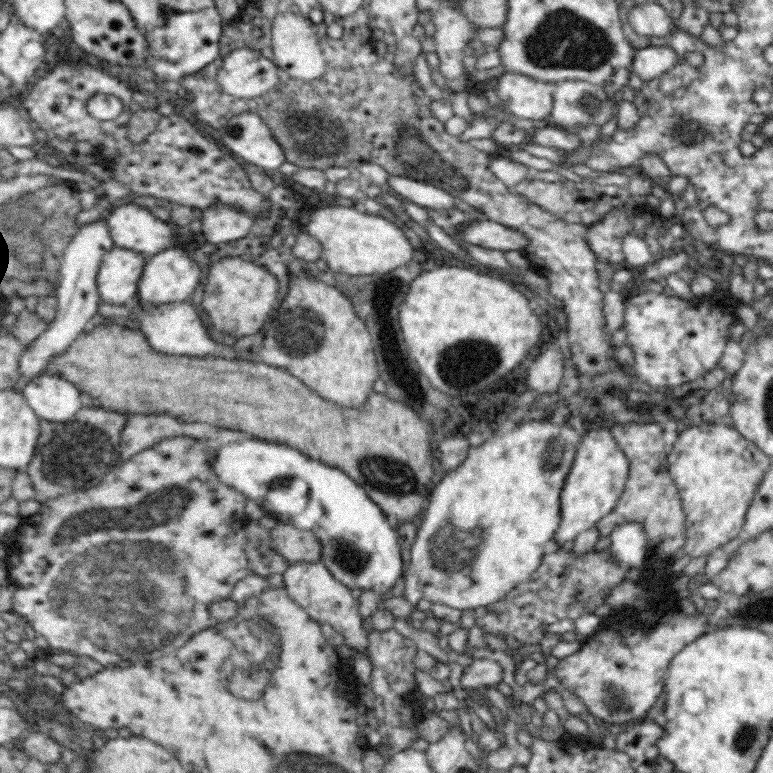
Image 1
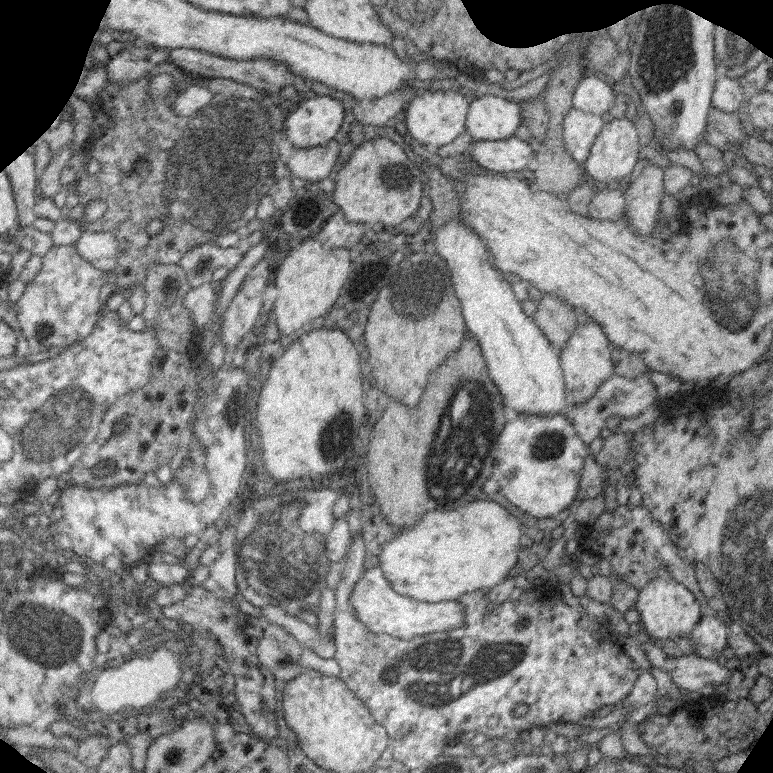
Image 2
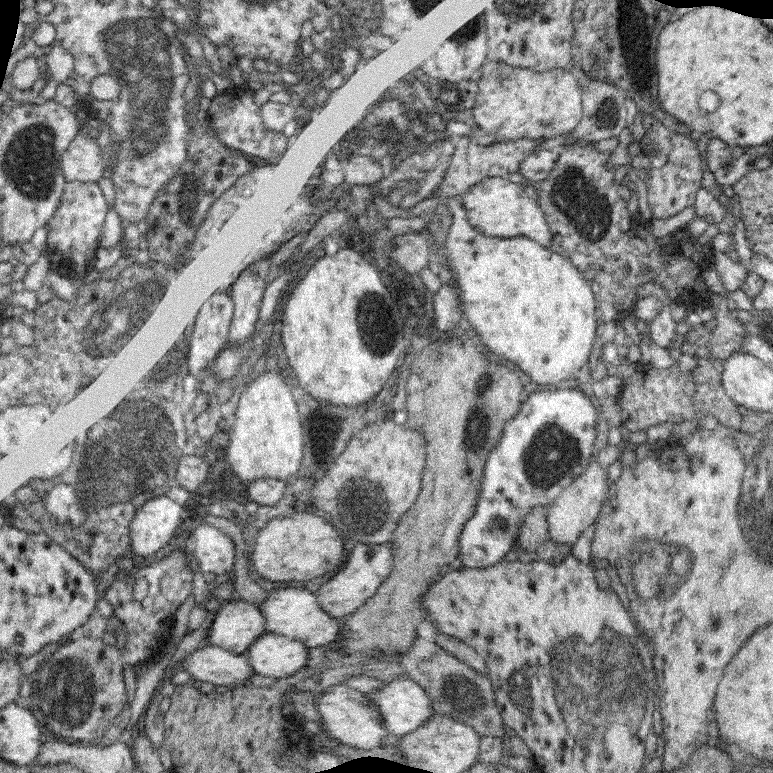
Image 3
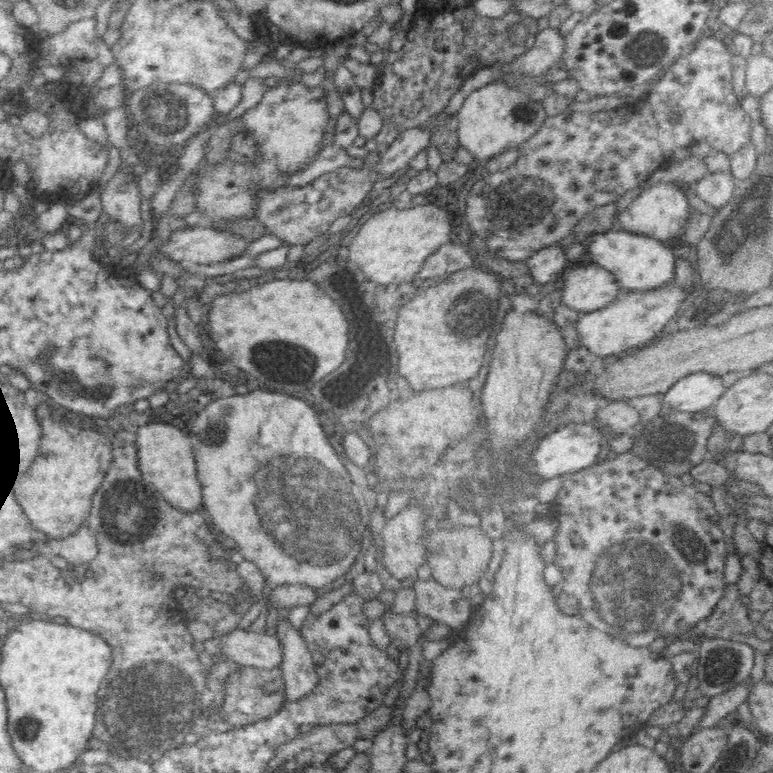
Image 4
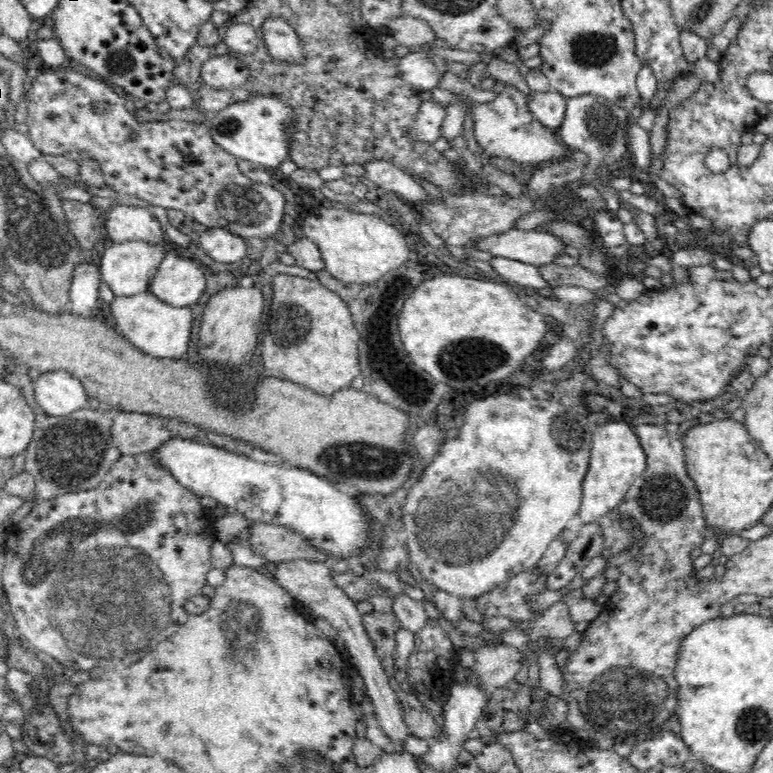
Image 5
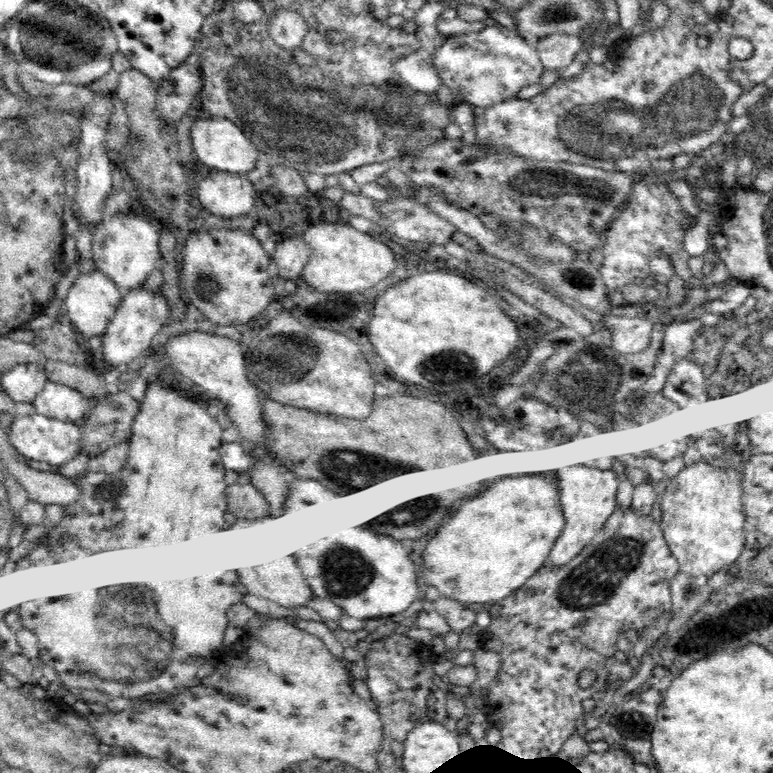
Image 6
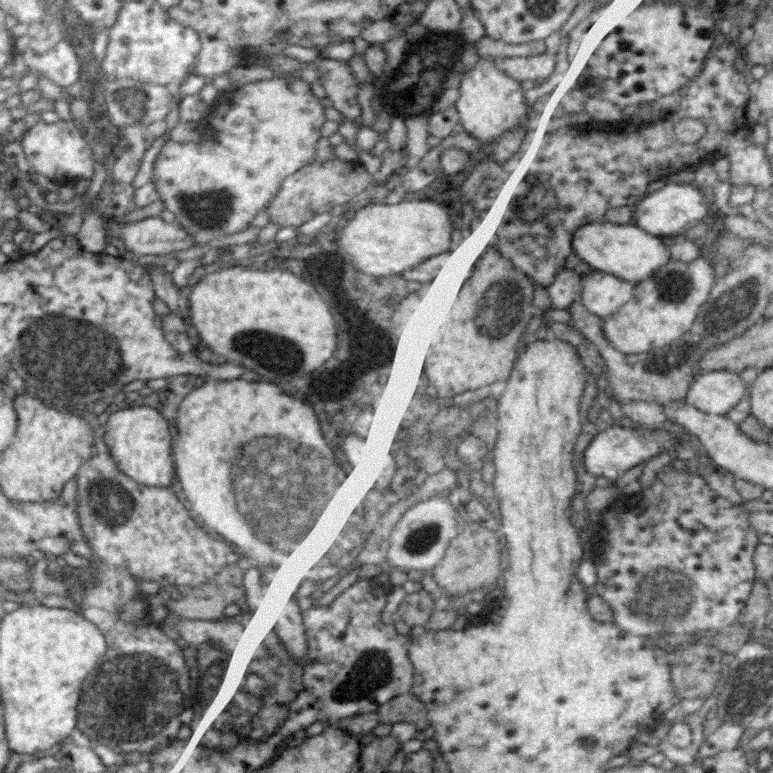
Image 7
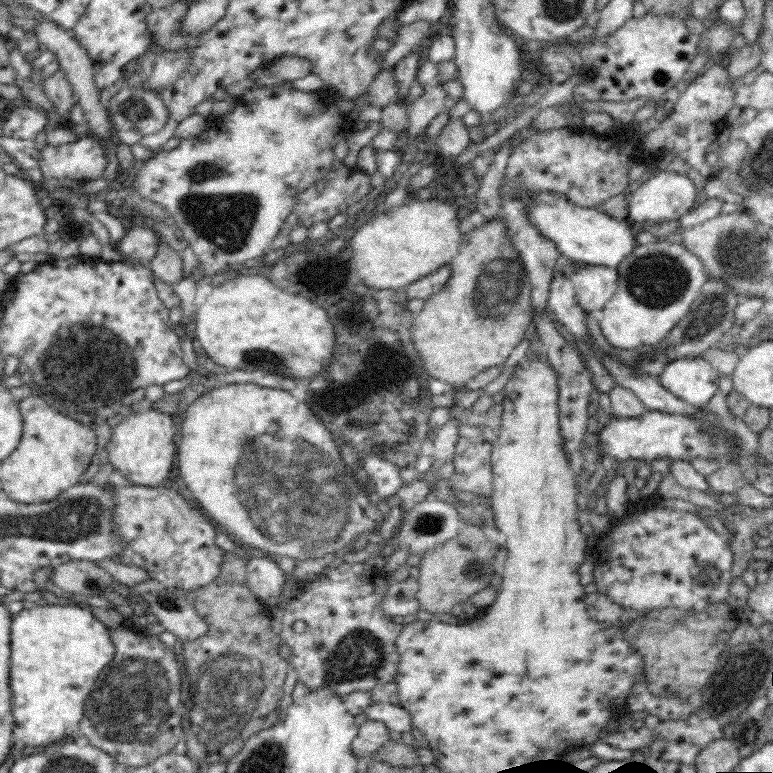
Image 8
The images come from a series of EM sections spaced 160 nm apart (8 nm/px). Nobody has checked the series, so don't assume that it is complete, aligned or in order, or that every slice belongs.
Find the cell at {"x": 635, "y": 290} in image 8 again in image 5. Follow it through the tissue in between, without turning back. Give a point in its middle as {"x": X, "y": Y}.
{"x": 166, "y": 332}

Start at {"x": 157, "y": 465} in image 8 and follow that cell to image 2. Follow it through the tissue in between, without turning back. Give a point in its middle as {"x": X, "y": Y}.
{"x": 381, "y": 609}

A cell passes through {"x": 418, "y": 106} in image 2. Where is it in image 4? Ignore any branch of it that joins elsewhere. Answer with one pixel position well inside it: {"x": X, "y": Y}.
{"x": 660, "y": 211}

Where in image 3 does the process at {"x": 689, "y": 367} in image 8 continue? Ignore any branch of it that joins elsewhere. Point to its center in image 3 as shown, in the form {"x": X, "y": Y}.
{"x": 404, "y": 703}

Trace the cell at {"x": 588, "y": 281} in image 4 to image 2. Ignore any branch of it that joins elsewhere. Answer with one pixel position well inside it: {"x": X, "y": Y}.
{"x": 509, "y": 156}

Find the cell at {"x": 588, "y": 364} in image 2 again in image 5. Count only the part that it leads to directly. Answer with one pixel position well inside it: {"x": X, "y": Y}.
{"x": 309, "y": 583}

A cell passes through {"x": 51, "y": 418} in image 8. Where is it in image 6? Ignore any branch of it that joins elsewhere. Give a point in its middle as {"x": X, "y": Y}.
{"x": 700, "y": 504}

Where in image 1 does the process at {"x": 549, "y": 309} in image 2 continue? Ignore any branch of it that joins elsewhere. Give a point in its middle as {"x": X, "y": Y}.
{"x": 296, "y": 546}

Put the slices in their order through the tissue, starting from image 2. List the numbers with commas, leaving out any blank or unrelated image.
2, 6, 3, 1, 5, 4, 7, 8

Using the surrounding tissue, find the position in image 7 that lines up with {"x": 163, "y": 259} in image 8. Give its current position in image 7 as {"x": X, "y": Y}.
{"x": 147, "y": 248}

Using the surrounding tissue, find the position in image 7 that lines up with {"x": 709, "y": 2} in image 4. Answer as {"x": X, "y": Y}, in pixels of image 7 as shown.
{"x": 728, "y": 22}

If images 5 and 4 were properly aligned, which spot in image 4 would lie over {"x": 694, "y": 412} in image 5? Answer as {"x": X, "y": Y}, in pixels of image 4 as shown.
{"x": 93, "y": 419}

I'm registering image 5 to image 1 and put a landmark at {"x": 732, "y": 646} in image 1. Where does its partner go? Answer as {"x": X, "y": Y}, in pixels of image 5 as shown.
{"x": 742, "y": 640}

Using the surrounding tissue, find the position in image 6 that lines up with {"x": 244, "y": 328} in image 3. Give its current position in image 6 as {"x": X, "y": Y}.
{"x": 431, "y": 227}

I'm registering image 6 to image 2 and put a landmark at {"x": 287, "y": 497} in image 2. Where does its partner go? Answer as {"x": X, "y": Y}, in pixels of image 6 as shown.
{"x": 519, "y": 361}

